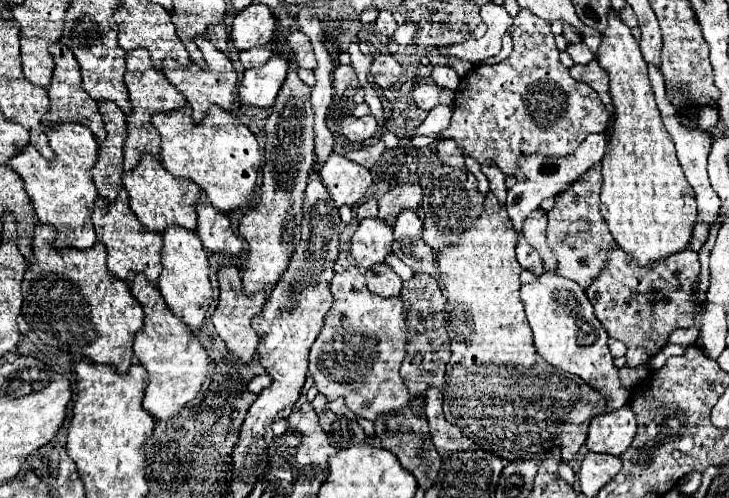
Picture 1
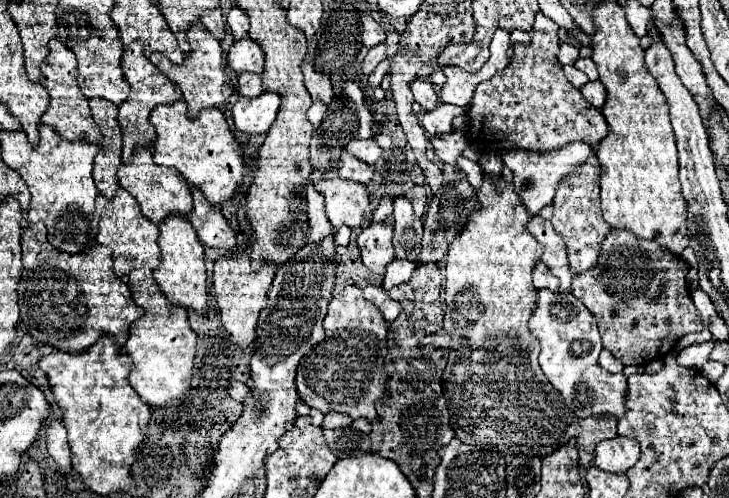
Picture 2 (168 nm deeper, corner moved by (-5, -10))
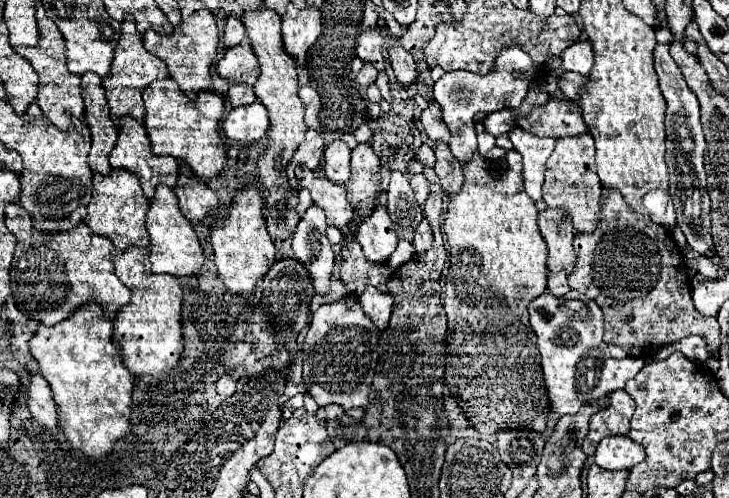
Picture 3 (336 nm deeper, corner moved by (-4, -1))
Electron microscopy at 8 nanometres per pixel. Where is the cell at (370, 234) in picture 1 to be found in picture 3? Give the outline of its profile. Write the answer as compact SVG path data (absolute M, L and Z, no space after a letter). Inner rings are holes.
M378 205L370 217L366 217L358 229L356 229L356 241L362 245L364 255L368 261L388 261L388 257L394 253L398 237L394 233L392 221L388 217L388 209L384 205Z

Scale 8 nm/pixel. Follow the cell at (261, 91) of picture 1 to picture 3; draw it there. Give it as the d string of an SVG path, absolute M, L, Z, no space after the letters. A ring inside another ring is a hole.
M260 101L234 107L224 119L222 127L228 139L240 143L252 143L264 137L268 131L268 109Z

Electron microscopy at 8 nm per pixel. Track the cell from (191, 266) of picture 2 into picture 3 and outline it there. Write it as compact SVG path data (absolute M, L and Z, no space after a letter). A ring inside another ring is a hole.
M160 185L156 189L156 195L150 203L148 215L146 215L146 229L150 233L150 263L152 273L168 273L172 277L190 277L196 275L202 269L204 255L196 237L196 231L192 229L190 221L182 217L178 209L178 199L172 189L166 185Z

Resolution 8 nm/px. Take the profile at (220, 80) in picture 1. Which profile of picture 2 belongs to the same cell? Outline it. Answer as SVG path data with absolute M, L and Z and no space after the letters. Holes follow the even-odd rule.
M191 22L189 30L187 30L187 42L191 46L191 52L183 58L183 64L173 64L171 60L167 60L163 54L153 52L151 54L151 62L163 70L163 74L167 74L167 78L181 90L183 100L187 102L187 114L191 118L197 118L197 114L203 108L211 108L211 106L223 106L235 92L231 80L227 78L225 72L225 58L223 58L223 50L219 46L219 40L215 36L211 36L211 32L201 24L201 22Z

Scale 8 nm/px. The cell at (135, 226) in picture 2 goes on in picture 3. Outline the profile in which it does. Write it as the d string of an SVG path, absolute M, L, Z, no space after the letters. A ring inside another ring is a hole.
M112 169L108 177L94 175L92 183L92 201L88 203L88 215L86 225L104 237L110 237L114 243L114 255L122 255L128 247L148 247L150 235L146 233L146 213L148 213L148 201L142 195L142 187L138 179L124 171L124 169Z

